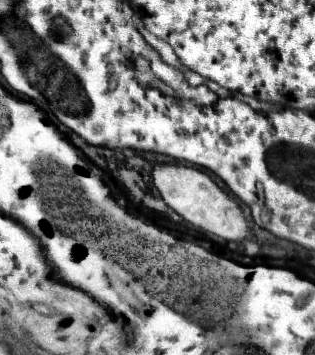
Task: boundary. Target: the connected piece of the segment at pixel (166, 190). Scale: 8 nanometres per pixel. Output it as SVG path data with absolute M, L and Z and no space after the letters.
M154 162L152 164L152 180L154 180L154 186L158 188L162 200L190 224L194 224L206 232L212 232L224 240L246 240L252 236L250 224L244 218L244 212L236 204L236 200L230 194L226 194L222 188L218 188L210 180L210 176L204 174L202 170L178 166L178 164Z

